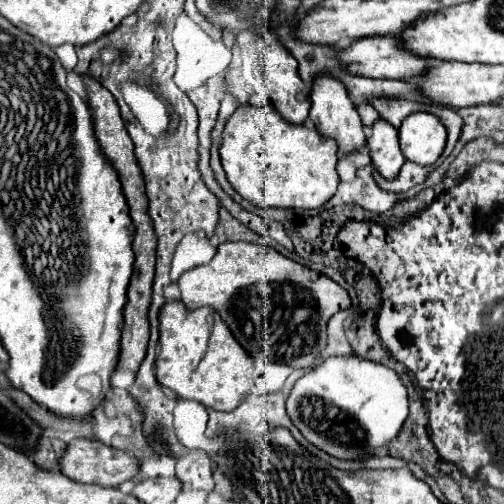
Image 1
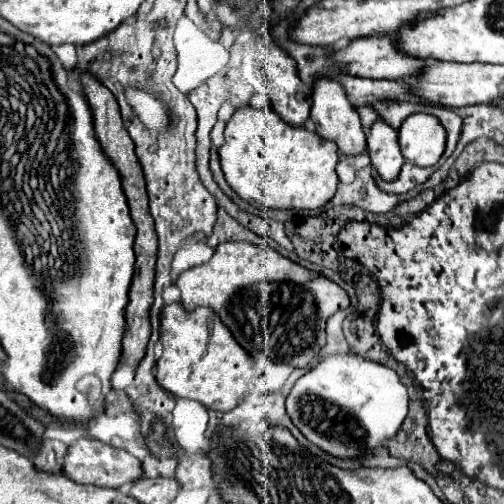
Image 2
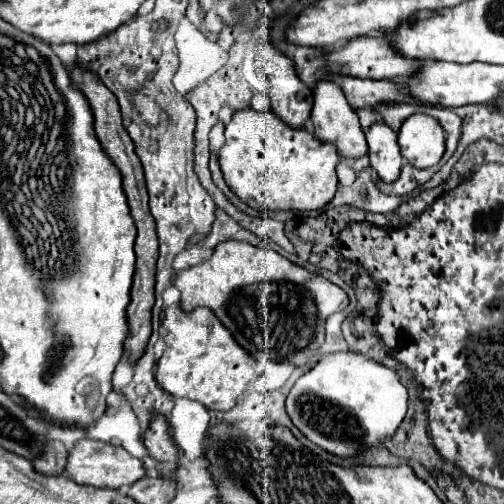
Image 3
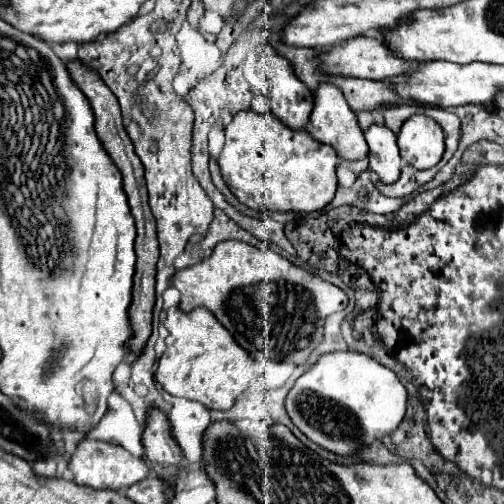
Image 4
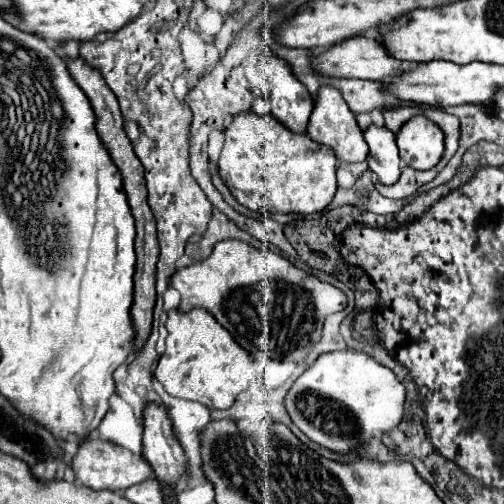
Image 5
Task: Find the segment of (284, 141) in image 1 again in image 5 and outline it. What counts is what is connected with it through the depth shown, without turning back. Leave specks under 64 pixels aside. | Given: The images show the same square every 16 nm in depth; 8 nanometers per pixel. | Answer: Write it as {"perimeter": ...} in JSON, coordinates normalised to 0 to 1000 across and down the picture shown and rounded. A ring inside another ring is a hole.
{"perimeter":[[[496,218],[468,226],[444,266],[448,282],[433,313],[437,349],[488,413],[619,425],[659,401],[671,313],[659,294],[623,282],[611,262],[587,266],[548,234],[512,230]]]}

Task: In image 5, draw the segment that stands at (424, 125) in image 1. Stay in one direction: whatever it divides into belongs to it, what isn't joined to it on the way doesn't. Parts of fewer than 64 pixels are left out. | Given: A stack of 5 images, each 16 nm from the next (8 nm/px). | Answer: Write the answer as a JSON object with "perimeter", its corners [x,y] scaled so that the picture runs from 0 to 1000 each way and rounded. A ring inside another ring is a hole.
{"perimeter":[[[817,230],[790,262],[786,286],[798,317],[825,333],[849,337],[865,329],[881,302],[881,262],[845,230]]]}

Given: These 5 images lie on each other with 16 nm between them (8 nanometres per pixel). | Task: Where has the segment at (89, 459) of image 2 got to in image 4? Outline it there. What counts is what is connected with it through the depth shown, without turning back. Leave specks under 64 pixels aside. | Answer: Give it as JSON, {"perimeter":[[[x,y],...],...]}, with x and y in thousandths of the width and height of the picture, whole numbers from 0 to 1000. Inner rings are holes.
{"perimeter":[[[179,869],[155,873],[151,893],[135,913],[135,933],[143,937],[151,960],[183,964],[183,968],[218,968],[218,972],[238,972],[242,964],[262,964],[294,944],[290,921],[278,909],[262,905],[242,885],[226,885],[226,881],[214,881],[202,873],[179,873]]]}

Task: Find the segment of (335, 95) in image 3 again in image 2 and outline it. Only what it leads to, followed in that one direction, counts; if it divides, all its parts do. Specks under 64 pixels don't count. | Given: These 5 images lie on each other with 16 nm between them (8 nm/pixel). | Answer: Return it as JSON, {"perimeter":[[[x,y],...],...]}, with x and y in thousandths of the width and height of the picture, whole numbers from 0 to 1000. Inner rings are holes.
{"perimeter":[[[627,155],[619,167],[619,218],[615,218],[615,238],[631,270],[647,278],[663,278],[671,286],[671,298],[679,306],[702,310],[714,306],[726,294],[726,266],[714,246],[714,230],[698,202],[690,198],[683,171],[659,155]]]}

